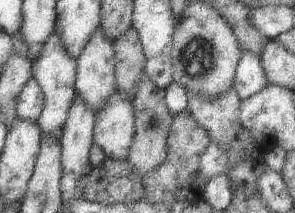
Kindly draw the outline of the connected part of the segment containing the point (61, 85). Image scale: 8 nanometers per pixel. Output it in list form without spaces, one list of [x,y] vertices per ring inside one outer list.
[[[56,31],[48,38],[40,56],[33,61],[32,77],[39,83],[44,94],[44,107],[40,117],[36,120],[37,126],[43,135],[48,135],[60,142],[69,109],[77,96],[75,90],[76,60],[65,52],[65,47],[56,35]]]

